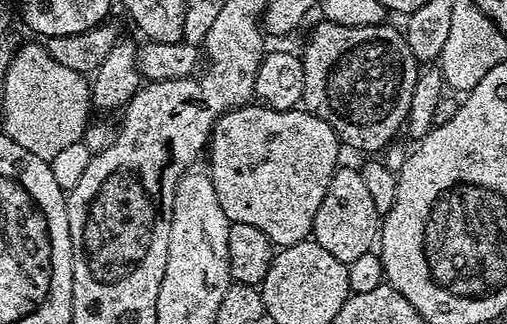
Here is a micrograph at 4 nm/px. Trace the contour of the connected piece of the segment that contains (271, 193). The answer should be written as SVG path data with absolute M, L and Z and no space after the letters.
M249 104L227 110L212 125L206 159L212 165L210 177L214 192L218 192L218 204L222 204L222 212L226 212L229 223L254 224L254 228L262 228L262 232L266 232L273 244L283 248L305 241L311 235L314 212L318 212L318 204L322 204L322 196L326 196L332 174L338 169L336 157L340 150L342 143L334 128L307 110L272 110L263 104Z

